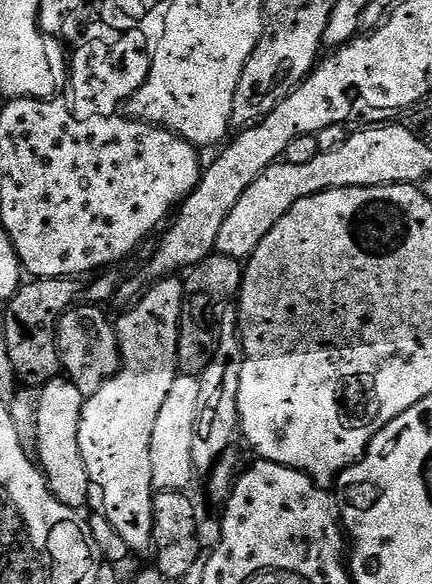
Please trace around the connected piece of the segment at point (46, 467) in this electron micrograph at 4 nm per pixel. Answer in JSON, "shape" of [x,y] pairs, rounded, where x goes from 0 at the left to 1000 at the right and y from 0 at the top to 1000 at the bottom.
{"shape":[[[153,644],[111,654],[88,670],[88,676],[90,690],[81,700],[81,752],[90,769],[86,791],[109,822],[109,837],[134,860],[150,863],[162,873],[190,875],[201,851],[215,846],[211,817],[197,801],[197,788],[188,788],[188,767],[178,753],[183,707],[192,704],[197,678]]]}

